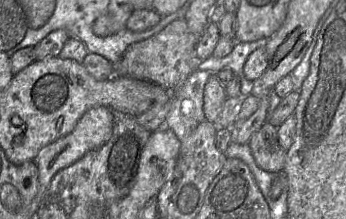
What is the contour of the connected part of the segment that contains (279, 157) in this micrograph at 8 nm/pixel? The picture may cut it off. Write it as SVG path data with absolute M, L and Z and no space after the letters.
M267 121L252 135L249 146L261 169L272 173L283 171L286 152L278 142L278 127Z

